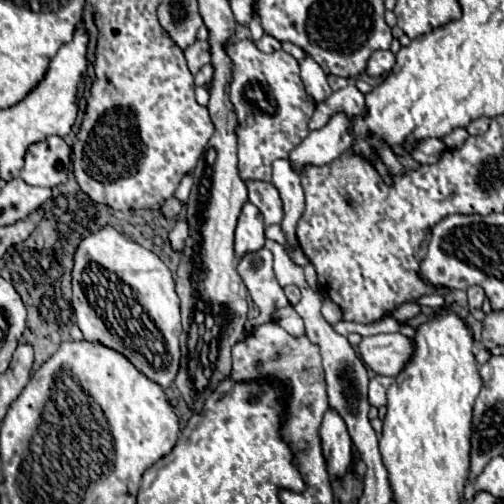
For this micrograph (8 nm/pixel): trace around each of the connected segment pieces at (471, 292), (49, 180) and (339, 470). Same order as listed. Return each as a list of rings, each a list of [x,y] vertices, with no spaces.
[[[478,285],[470,287],[470,289],[468,289],[468,303],[470,303],[470,309],[482,307],[484,297],[486,297],[486,295],[484,295],[484,289],[482,289],[482,287],[478,287]]]
[[[48,137],[46,141],[30,145],[20,177],[28,185],[56,187],[66,181],[70,169],[70,147],[62,137]]]
[[[328,409],[320,427],[322,451],[328,463],[330,477],[340,477],[348,471],[352,461],[352,439],[348,435],[346,423],[336,409]]]

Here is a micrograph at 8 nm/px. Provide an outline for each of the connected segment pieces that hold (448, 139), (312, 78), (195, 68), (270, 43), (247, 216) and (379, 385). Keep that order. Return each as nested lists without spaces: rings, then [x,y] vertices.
[[[458,127],[458,129],[454,129],[452,133],[448,133],[442,141],[446,143],[446,147],[454,149],[454,147],[460,147],[460,145],[466,141],[466,137],[468,137],[468,131],[462,129],[462,127]]]
[[[306,57],[304,61],[300,61],[300,77],[304,81],[306,93],[310,93],[316,105],[324,103],[332,95],[332,89],[326,81],[326,73],[320,69],[320,65],[314,59]]]
[[[196,41],[194,45],[190,45],[184,51],[184,55],[186,55],[186,61],[188,61],[190,73],[196,75],[202,65],[210,63],[210,45],[208,45],[208,41]]]
[[[264,35],[262,41],[256,43],[256,47],[262,51],[262,53],[274,53],[274,51],[280,51],[282,49],[282,43],[270,35]]]
[[[246,203],[242,207],[238,227],[236,227],[236,245],[234,245],[236,259],[240,261],[246,253],[262,249],[264,241],[266,241],[266,237],[264,237],[262,215],[252,203]]]
[[[376,375],[370,379],[370,387],[368,387],[368,401],[374,407],[382,407],[386,405],[386,389],[394,383],[392,377],[384,377],[384,375]]]

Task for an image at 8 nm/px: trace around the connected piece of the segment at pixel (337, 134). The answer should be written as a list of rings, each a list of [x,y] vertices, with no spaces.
[[[338,111],[330,117],[330,121],[318,129],[312,131],[298,149],[294,149],[288,155],[288,161],[302,173],[306,165],[326,165],[352,149],[354,135],[352,135],[352,117]]]

